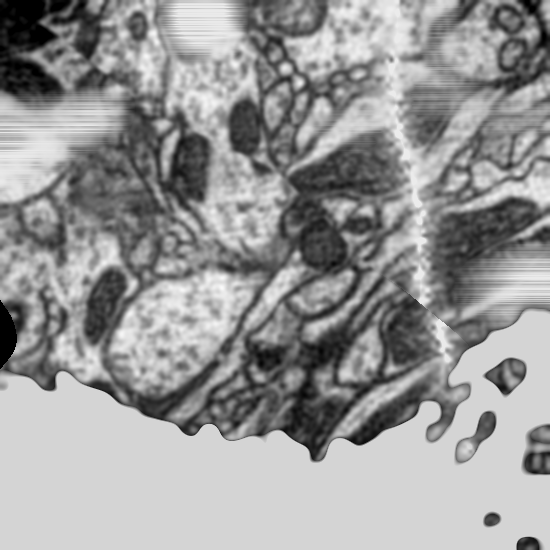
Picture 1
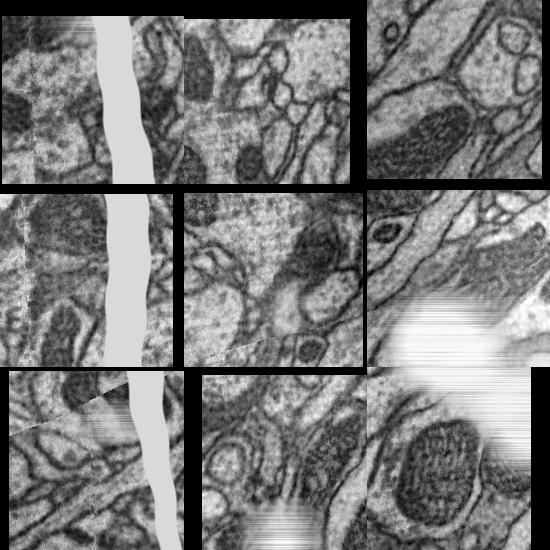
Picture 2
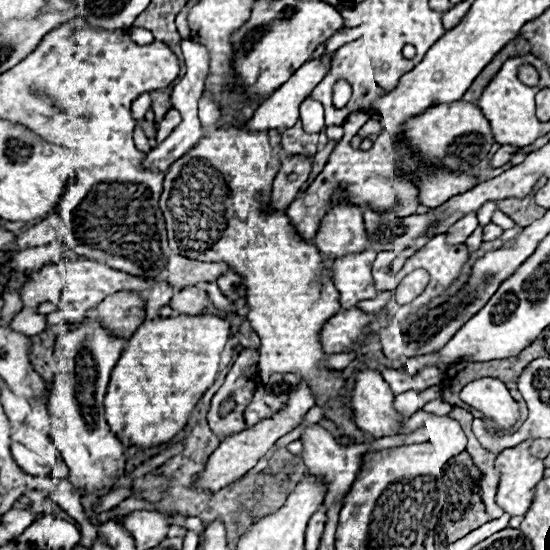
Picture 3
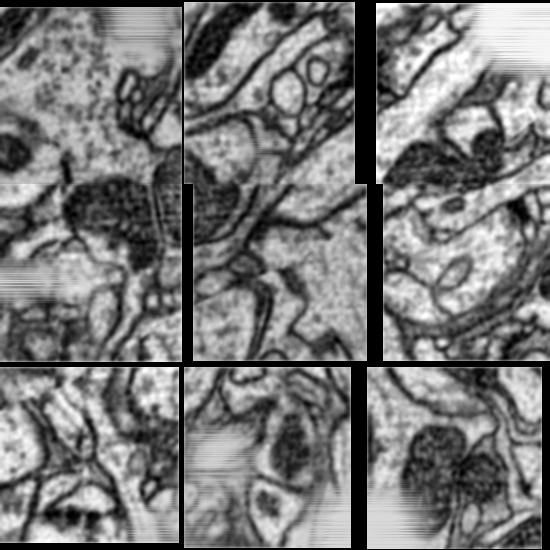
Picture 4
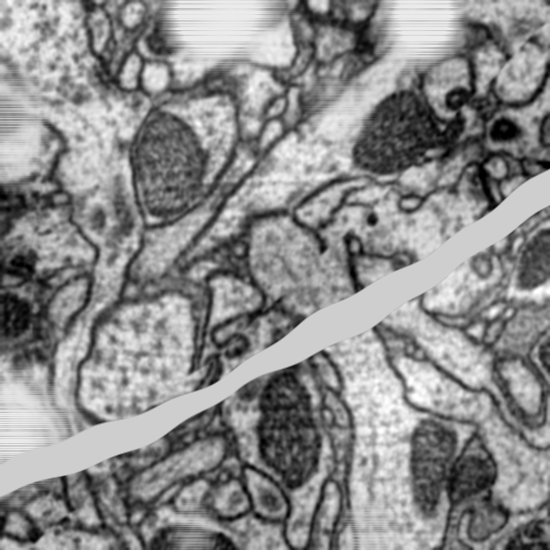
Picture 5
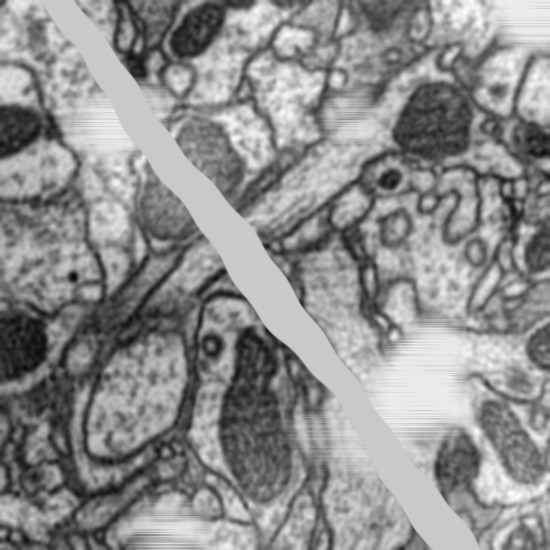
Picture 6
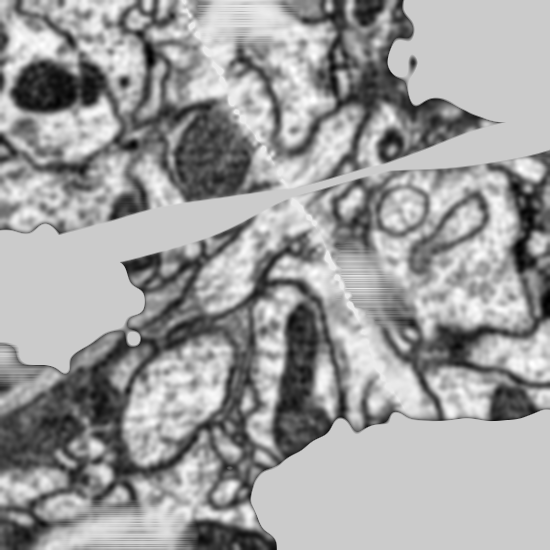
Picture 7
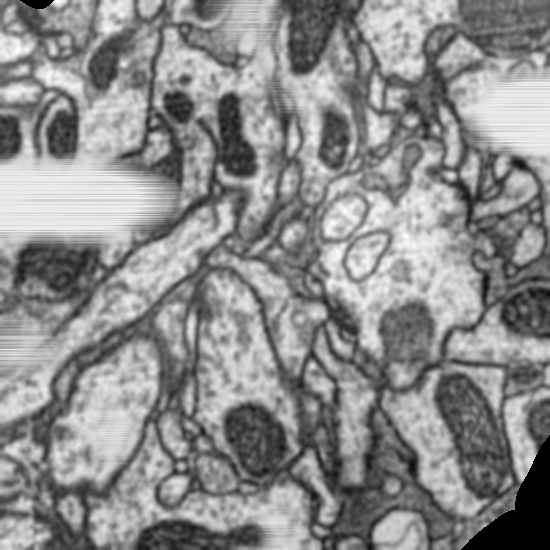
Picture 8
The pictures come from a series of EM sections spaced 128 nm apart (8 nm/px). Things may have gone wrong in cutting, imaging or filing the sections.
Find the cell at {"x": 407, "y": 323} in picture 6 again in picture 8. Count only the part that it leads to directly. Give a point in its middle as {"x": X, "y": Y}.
{"x": 540, "y": 314}

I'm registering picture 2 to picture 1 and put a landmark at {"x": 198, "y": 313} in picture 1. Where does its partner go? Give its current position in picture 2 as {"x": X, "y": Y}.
{"x": 204, "y": 319}

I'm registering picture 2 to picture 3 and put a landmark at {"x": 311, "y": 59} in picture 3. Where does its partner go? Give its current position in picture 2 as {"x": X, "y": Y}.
{"x": 274, "y": 42}

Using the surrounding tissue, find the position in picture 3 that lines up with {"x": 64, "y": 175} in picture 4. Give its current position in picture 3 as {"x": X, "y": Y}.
{"x": 75, "y": 178}

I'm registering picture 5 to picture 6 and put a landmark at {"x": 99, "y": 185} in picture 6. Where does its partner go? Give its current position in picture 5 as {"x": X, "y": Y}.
{"x": 97, "y": 170}

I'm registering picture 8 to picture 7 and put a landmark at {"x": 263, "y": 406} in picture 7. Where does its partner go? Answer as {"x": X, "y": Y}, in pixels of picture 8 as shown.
{"x": 200, "y": 395}

